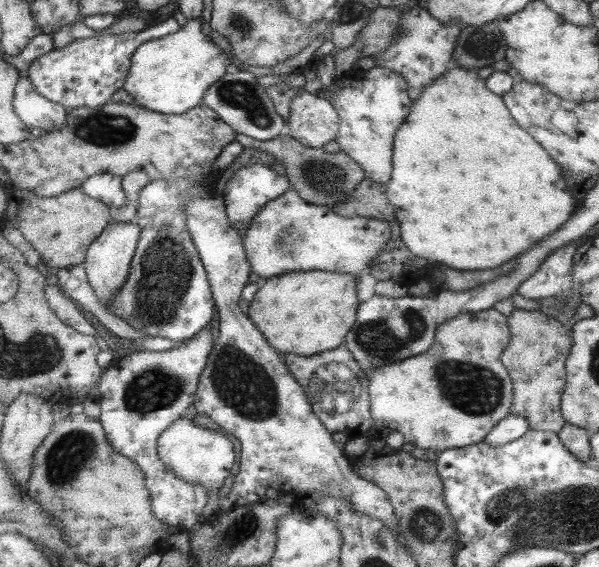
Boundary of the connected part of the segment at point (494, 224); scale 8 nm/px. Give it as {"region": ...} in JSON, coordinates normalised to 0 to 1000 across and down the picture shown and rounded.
{"region":[[[758,115],[738,136],[725,139],[725,146],[718,146],[718,152],[705,160],[705,169],[689,178],[689,194],[684,196],[678,217],[664,228],[658,245],[656,303],[648,328],[649,360],[661,367],[659,384],[668,395],[669,420],[684,443],[701,455],[738,462],[746,471],[770,478],[823,474],[878,448],[878,443],[891,439],[895,429],[905,429],[905,422],[912,422],[915,414],[928,411],[935,400],[943,399],[962,376],[965,358],[950,339],[950,325],[937,303],[935,291],[890,240],[885,240],[885,235],[880,235],[858,212],[838,171],[825,166],[808,150],[808,141],[801,138],[796,123],[786,125]]]}

